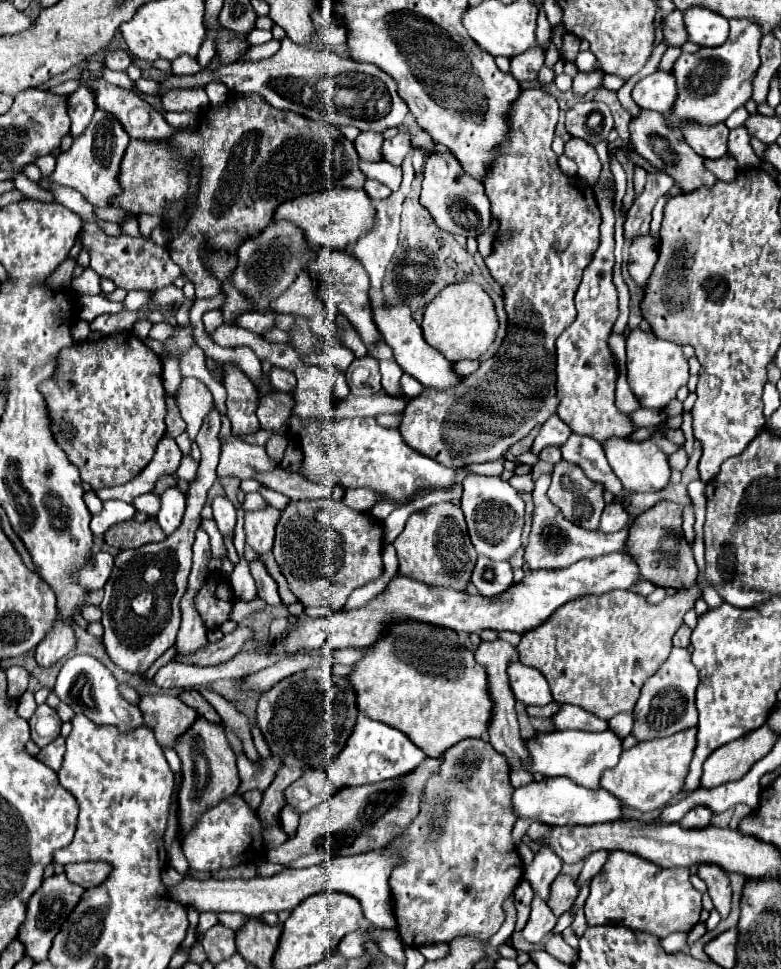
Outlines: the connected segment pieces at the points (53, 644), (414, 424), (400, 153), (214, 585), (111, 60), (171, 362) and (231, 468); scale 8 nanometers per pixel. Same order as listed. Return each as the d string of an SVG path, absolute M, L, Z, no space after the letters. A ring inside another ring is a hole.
M56 620L54 630L46 634L46 638L36 648L36 662L44 668L50 668L56 664L62 656L66 656L76 644L76 638L68 626L64 626L60 620Z
M532 88L532 90L522 90L520 96L512 102L512 106L510 106L510 110L508 110L508 116L506 116L506 122L508 122L506 140L504 140L504 144L500 144L500 146L496 148L494 160L492 160L492 164L488 166L488 174L486 174L486 178L484 178L486 196L488 196L488 200L490 200L490 204L492 204L492 218L498 222L498 238L496 238L494 244L492 244L492 252L490 252L490 256L486 258L486 266L488 266L492 278L494 278L496 282L500 282L502 288L504 288L504 302L506 302L506 312L508 312L508 334L506 334L506 340L502 342L498 354L496 354L492 360L484 360L484 362L480 364L480 368L478 368L474 374L468 376L468 388L460 386L460 388L456 388L456 390L448 390L448 394L440 394L440 390L428 390L428 388L424 388L420 396L416 396L416 398L412 398L412 400L408 402L408 406L406 406L406 410L404 410L404 416L402 416L402 422L400 422L400 426L398 426L398 430L400 430L402 438L404 438L404 442L406 442L410 448L414 448L416 452L420 452L420 454L424 454L424 456L428 456L428 458L440 462L440 464L446 466L446 468L462 468L462 466L470 466L470 464L478 464L478 462L498 460L498 458L500 458L514 442L518 442L520 438L528 436L530 430L532 430L534 426L544 424L544 420L548 420L548 418L556 412L556 348L554 348L554 342L556 342L556 338L558 338L558 336L574 322L574 318L576 318L574 294L576 294L576 290L578 290L578 286L580 286L582 270L590 264L592 254L594 254L596 248L598 248L598 236L600 236L600 232L598 232L598 226L600 226L600 210L598 210L598 204L596 204L596 200L594 200L594 194L592 194L592 192L588 194L586 188L584 188L584 190L582 190L582 188L578 190L578 188L572 184L572 178L566 176L566 174L560 170L560 166L558 166L558 156L556 156L556 154L552 152L552 148L550 148L550 146L552 146L552 140L554 140L554 128L556 128L556 122L558 122L558 102L556 102L556 98L550 96L548 92L540 90L540 88L538 88L538 90L536 90L536 88ZM474 392L490 392L490 402L488 402L486 396L478 396L478 394L474 394ZM464 396L468 396L466 408L462 406L464 402L460 402L460 398L464 398Z
M400 130L392 140L386 140L382 146L384 160L394 166L400 166L410 150L412 150L412 140L410 140L410 134L404 130Z
M210 574L194 596L194 608L200 614L206 630L218 630L222 624L226 624L234 604L234 588L222 574Z
M112 50L112 52L106 54L104 64L106 64L106 68L110 68L110 70L126 72L126 68L132 64L132 58L130 58L130 54L124 52L124 50Z
M168 358L164 360L164 388L166 392L170 392L174 396L176 392L176 382L180 382L180 370L178 370L178 360L176 358Z
M234 436L222 442L222 454L218 464L220 478L236 476L240 480L246 480L264 472L272 472L274 468L278 468L278 462L268 456L264 446L244 444Z

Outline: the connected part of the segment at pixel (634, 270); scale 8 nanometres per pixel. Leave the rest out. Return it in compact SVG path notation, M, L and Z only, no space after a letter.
M642 236L642 238L632 242L628 272L638 286L644 286L648 282L656 260L658 260L658 252L654 248L654 238L652 236Z

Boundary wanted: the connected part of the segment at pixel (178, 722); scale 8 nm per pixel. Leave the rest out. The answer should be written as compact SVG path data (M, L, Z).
M156 694L144 696L138 702L138 708L144 718L144 726L154 730L160 746L174 746L174 738L188 730L188 726L196 720L196 712L182 704L174 696Z

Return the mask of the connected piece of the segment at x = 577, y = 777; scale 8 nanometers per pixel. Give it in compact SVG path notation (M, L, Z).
M554 730L554 732L536 732L532 738L524 740L524 746L530 754L532 774L540 776L568 776L580 786L590 790L600 790L600 780L606 770L616 768L622 754L622 740L612 732L580 732L580 730Z

